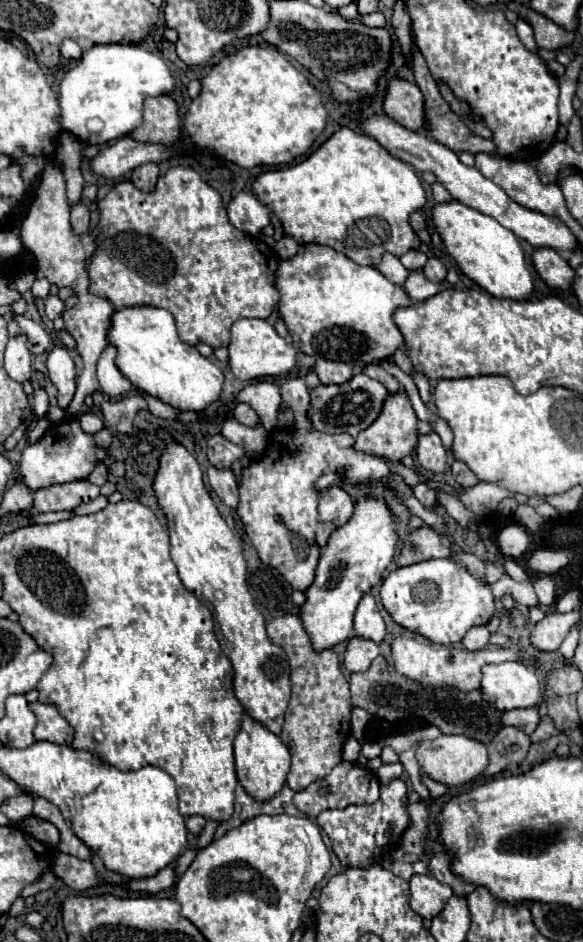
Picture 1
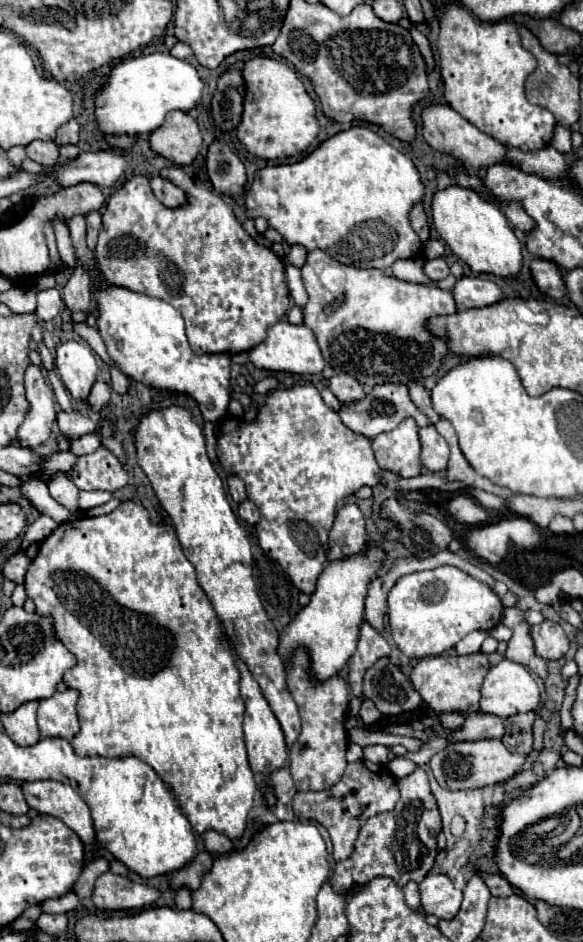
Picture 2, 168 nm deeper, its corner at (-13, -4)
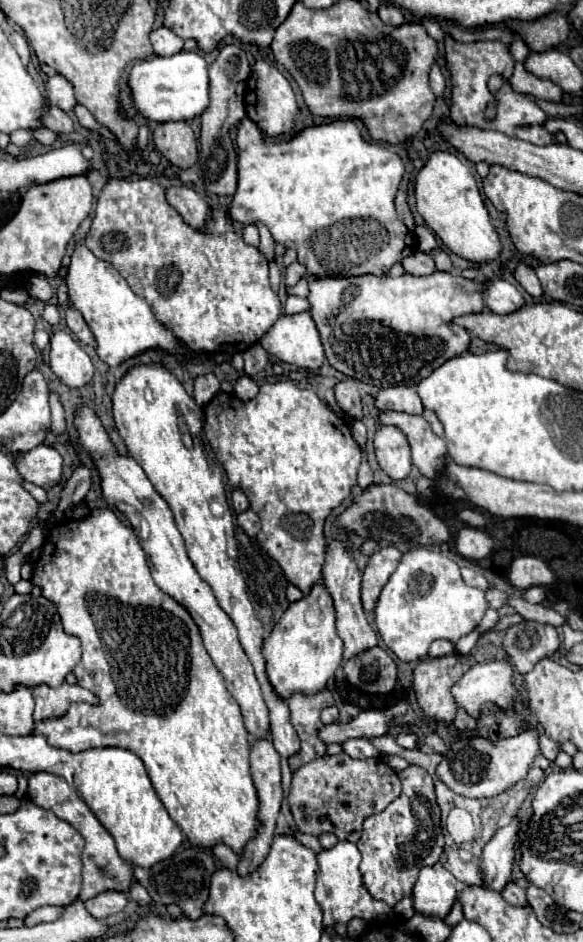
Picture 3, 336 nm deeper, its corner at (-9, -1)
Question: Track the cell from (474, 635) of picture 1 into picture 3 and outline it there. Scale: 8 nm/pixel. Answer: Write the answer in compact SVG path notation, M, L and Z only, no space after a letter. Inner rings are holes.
M437 640L429 646L429 656L431 658L439 658L439 656L447 656L447 654L453 654L453 642Z

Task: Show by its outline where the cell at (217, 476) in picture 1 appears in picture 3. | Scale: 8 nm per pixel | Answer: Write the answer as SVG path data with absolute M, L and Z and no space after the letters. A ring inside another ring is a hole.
M247 510L247 512L239 514L239 516L237 516L237 522L239 522L239 526L241 526L251 538L255 538L257 532L261 530L261 520L259 520L259 516L257 516L253 510Z

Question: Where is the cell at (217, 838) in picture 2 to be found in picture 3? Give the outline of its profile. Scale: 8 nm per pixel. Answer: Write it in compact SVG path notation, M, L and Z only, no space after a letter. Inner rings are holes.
M217 844L215 848L213 848L213 854L215 854L215 858L217 860L221 860L223 862L223 866L225 868L229 868L229 870L237 870L237 862L239 862L239 856L229 848L229 846L223 846L223 844Z

